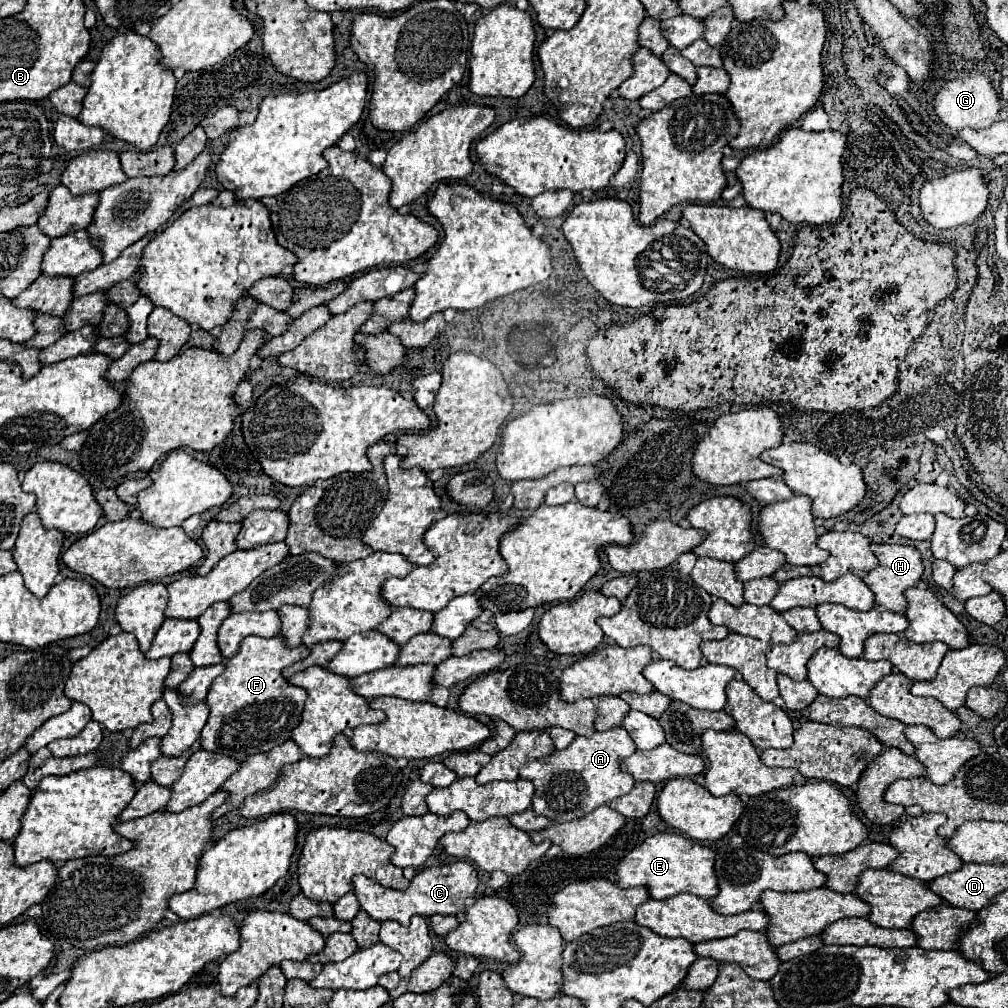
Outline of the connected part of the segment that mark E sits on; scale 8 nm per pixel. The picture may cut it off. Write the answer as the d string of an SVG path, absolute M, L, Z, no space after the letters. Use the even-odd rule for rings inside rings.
M663 832L649 836L641 846L633 848L619 864L617 870L617 884L621 888L633 888L633 886L647 886L651 892L651 898L671 898L681 892L695 894L705 900L713 900L717 896L717 876L715 876L715 852L707 846L701 846L699 842L675 834L675 832Z

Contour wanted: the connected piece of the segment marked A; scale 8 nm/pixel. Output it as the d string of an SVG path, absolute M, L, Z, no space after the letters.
M617 726L605 732L595 732L589 738L577 736L565 750L555 750L545 758L525 762L519 776L535 784L533 810L537 814L551 818L553 822L577 820L633 788L635 780L629 772L621 770L621 762L635 750L637 746L629 732L625 732L623 726Z

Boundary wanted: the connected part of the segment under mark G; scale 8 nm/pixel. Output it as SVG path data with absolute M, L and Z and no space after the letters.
M971 74L967 78L955 78L947 82L935 96L935 112L953 130L963 130L963 128L987 128L995 120L999 120L1001 114L1001 98L991 84L989 76L985 74Z

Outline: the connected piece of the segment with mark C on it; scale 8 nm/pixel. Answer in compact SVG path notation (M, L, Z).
M453 862L445 866L435 866L435 868L423 868L415 874L411 880L411 886L407 890L393 890L393 888L383 888L381 884L369 880L367 876L355 876L353 878L355 888L353 892L357 894L357 900L361 908L373 918L373 920L397 920L399 924L409 924L411 916L433 916L433 914L451 914L455 916L457 912L465 910L467 898L475 898L477 886L479 886L479 876L473 864L469 862Z

